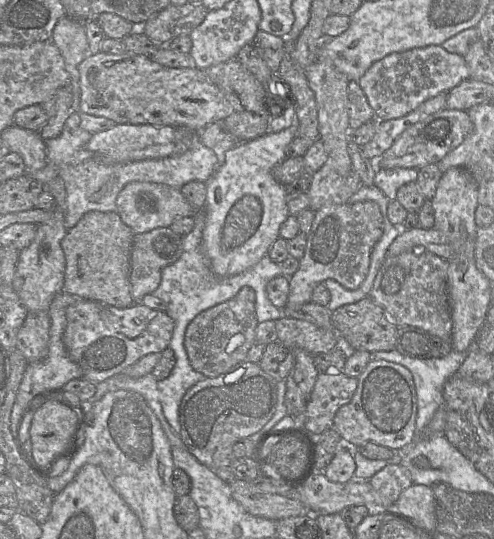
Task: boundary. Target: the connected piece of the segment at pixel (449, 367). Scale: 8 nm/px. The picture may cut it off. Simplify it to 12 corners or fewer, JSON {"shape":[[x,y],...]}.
{"shape":[[395,348],[370,353],[406,367],[417,395],[417,435],[444,406],[443,388],[478,349],[452,350],[436,359],[416,359]]}

